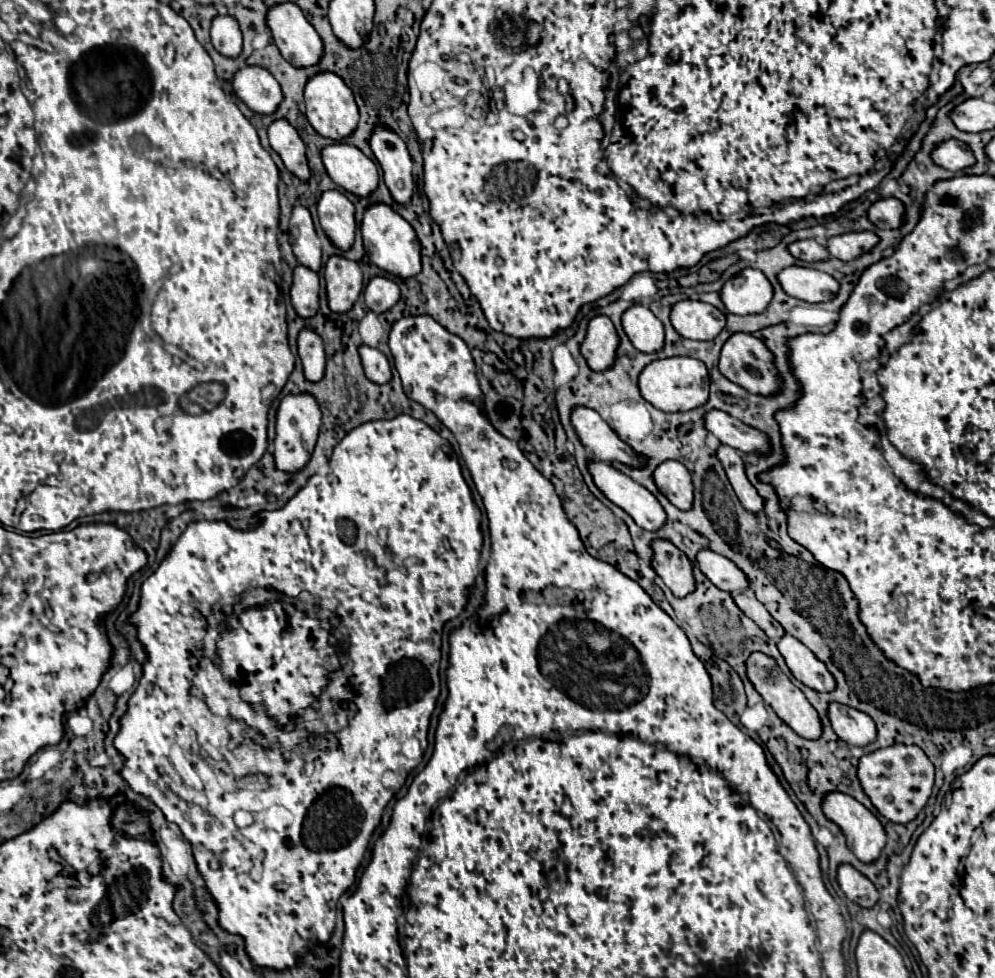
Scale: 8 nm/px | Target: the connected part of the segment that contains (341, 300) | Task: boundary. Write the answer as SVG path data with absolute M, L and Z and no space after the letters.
M331 255L325 263L325 287L331 311L349 311L363 289L363 275L359 265L341 255Z

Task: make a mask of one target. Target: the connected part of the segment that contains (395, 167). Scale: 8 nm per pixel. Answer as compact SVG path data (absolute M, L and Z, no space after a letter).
M375 125L371 139L369 139L371 151L375 153L381 169L385 185L389 187L393 199L397 203L407 203L413 195L413 159L407 151L407 145L403 139L393 133L385 125Z

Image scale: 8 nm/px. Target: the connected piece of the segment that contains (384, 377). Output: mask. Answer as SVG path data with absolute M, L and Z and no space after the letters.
M361 345L359 357L361 357L367 379L371 379L373 383L387 383L391 379L391 365L379 349L369 347L369 345Z

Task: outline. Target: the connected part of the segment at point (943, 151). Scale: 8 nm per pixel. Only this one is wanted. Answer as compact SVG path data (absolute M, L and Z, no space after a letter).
M957 139L941 141L939 145L935 145L931 157L933 157L935 165L941 165L943 169L949 169L949 171L959 171L959 169L971 167L975 163L971 149Z

